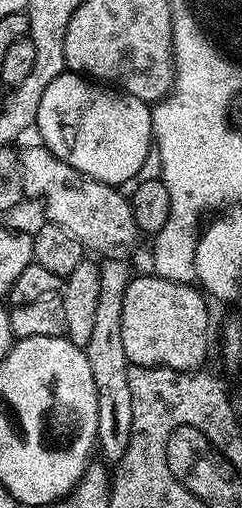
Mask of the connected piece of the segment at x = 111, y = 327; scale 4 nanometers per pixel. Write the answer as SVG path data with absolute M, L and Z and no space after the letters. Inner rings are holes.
M107 259L99 265L101 275L101 296L97 298L97 312L93 322L89 343L85 352L89 359L89 371L93 371L93 387L97 387L97 442L98 452L103 452L102 460L107 463L118 463L121 455L125 455L125 447L129 447L129 435L133 423L133 399L129 399L129 371L125 343L121 340L121 303L125 303L125 287L131 282L133 270L123 261Z

